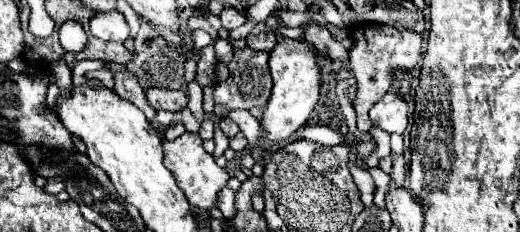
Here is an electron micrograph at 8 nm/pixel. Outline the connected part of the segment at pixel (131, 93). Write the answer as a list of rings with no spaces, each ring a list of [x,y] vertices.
[[[114,72],[114,82],[116,82],[116,88],[114,92],[122,98],[122,100],[128,100],[132,102],[134,106],[138,106],[146,118],[152,122],[156,118],[156,110],[152,110],[152,106],[148,104],[146,100],[146,94],[142,90],[142,86],[138,84],[138,78],[134,74],[128,74],[128,72]]]

